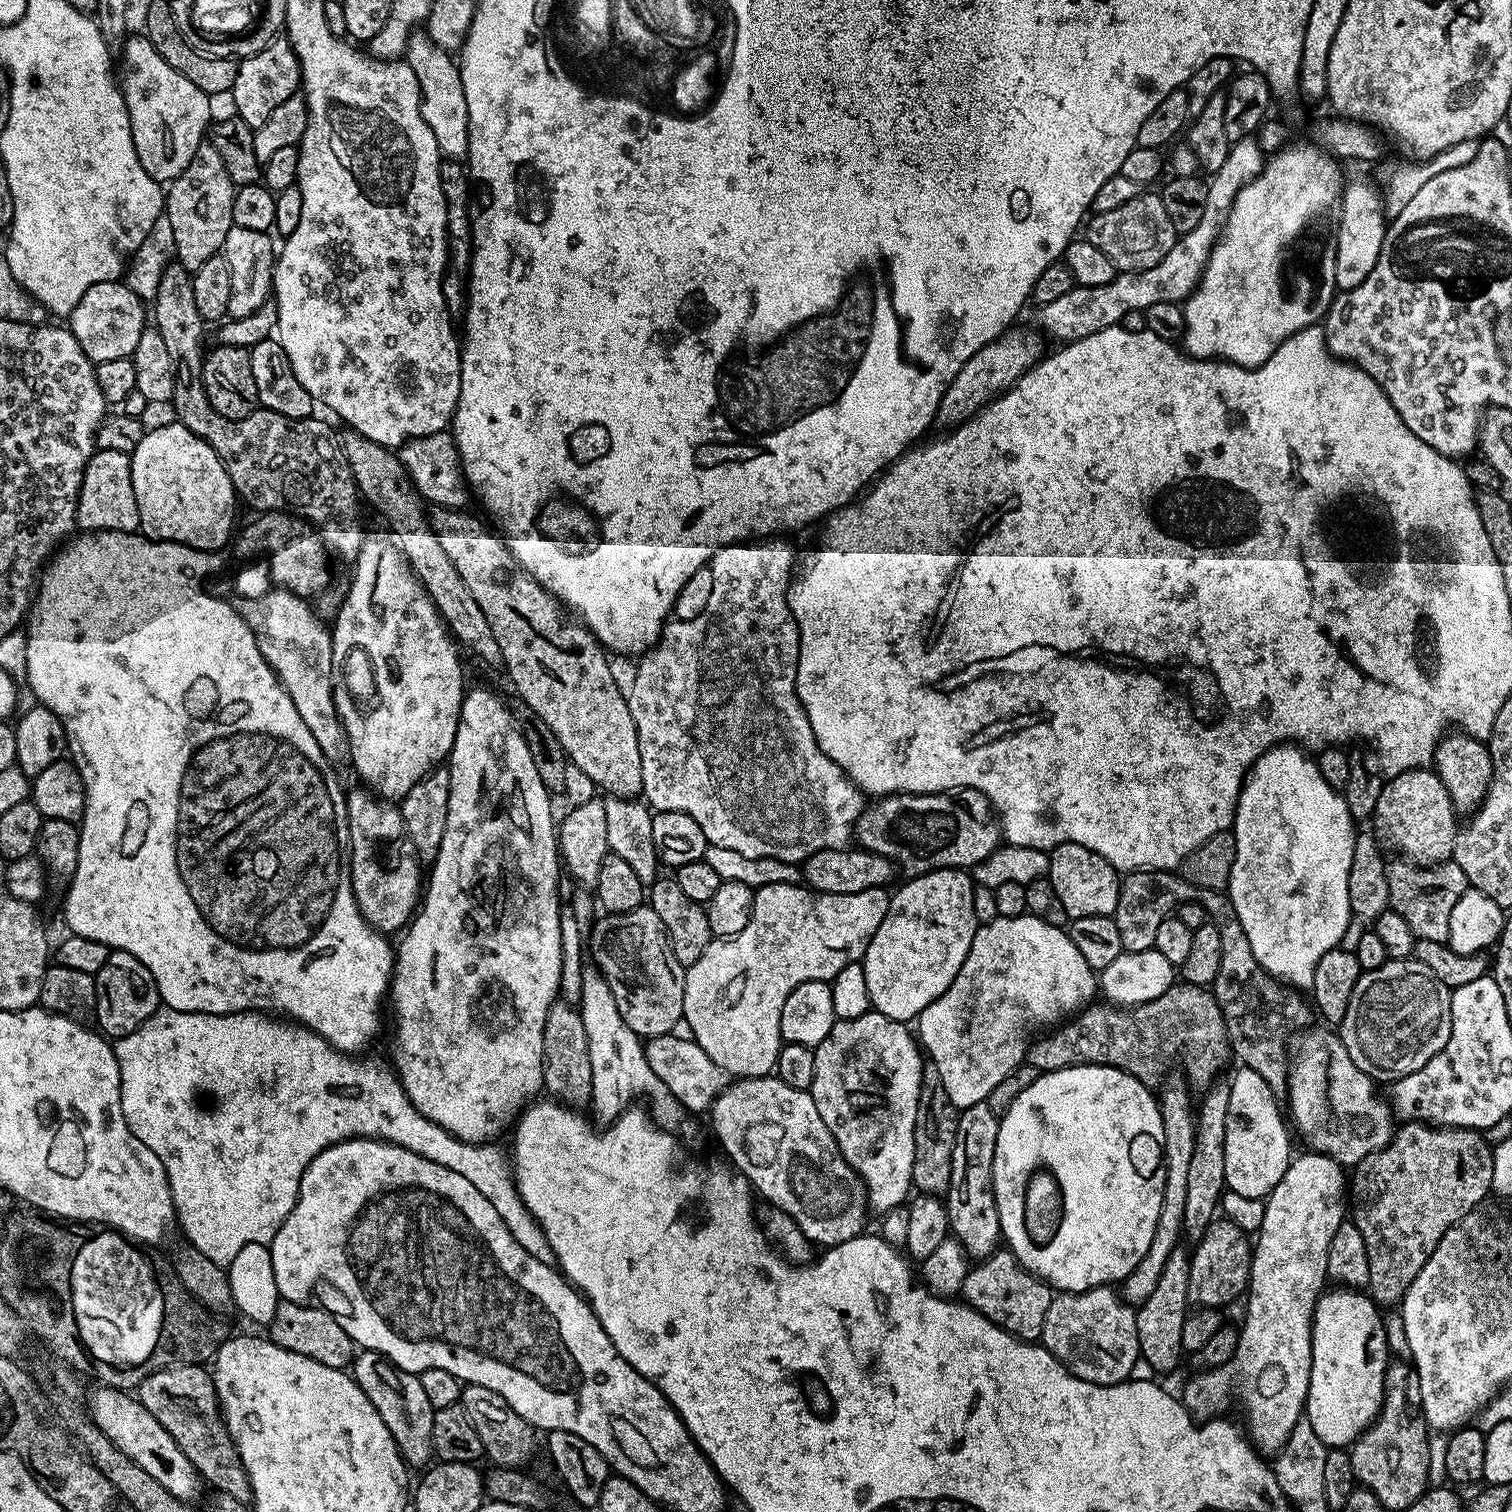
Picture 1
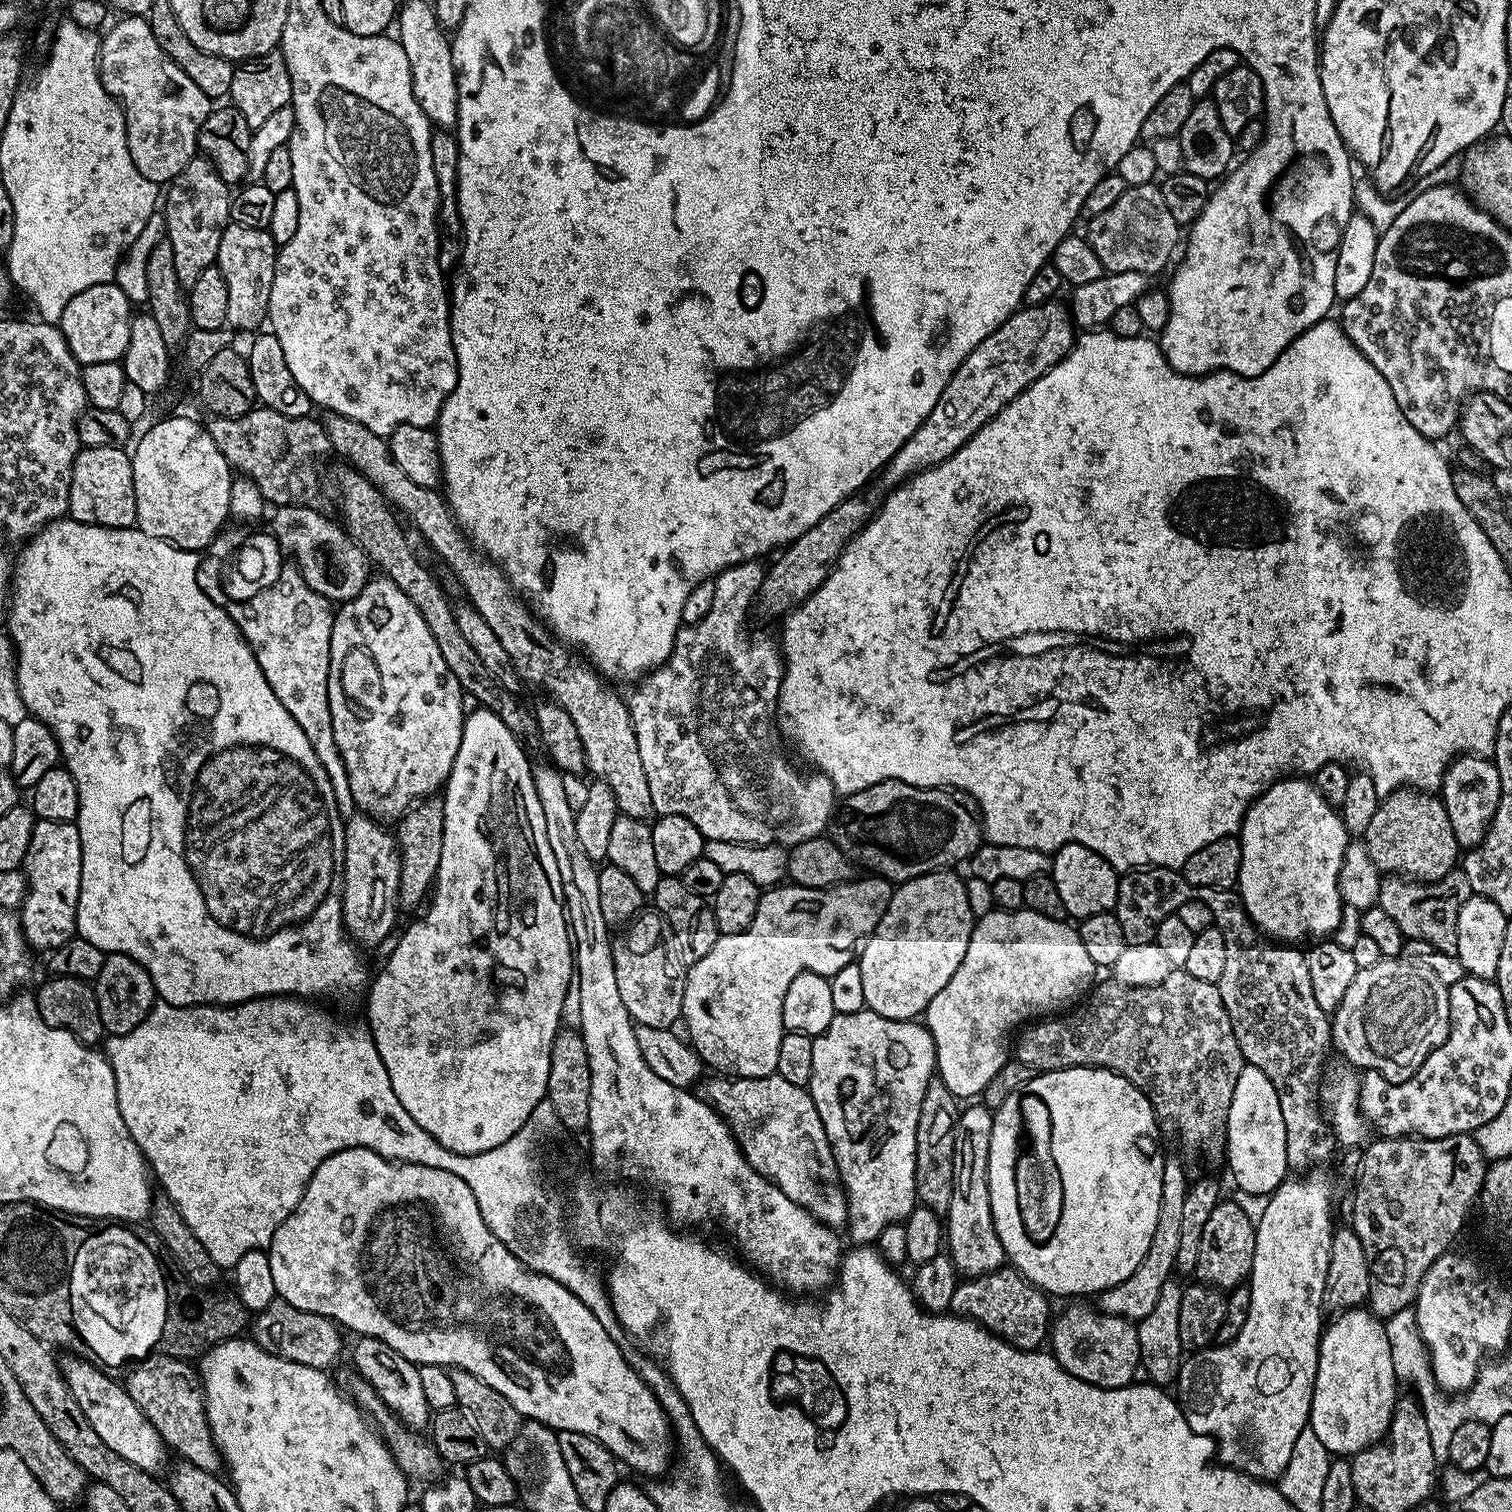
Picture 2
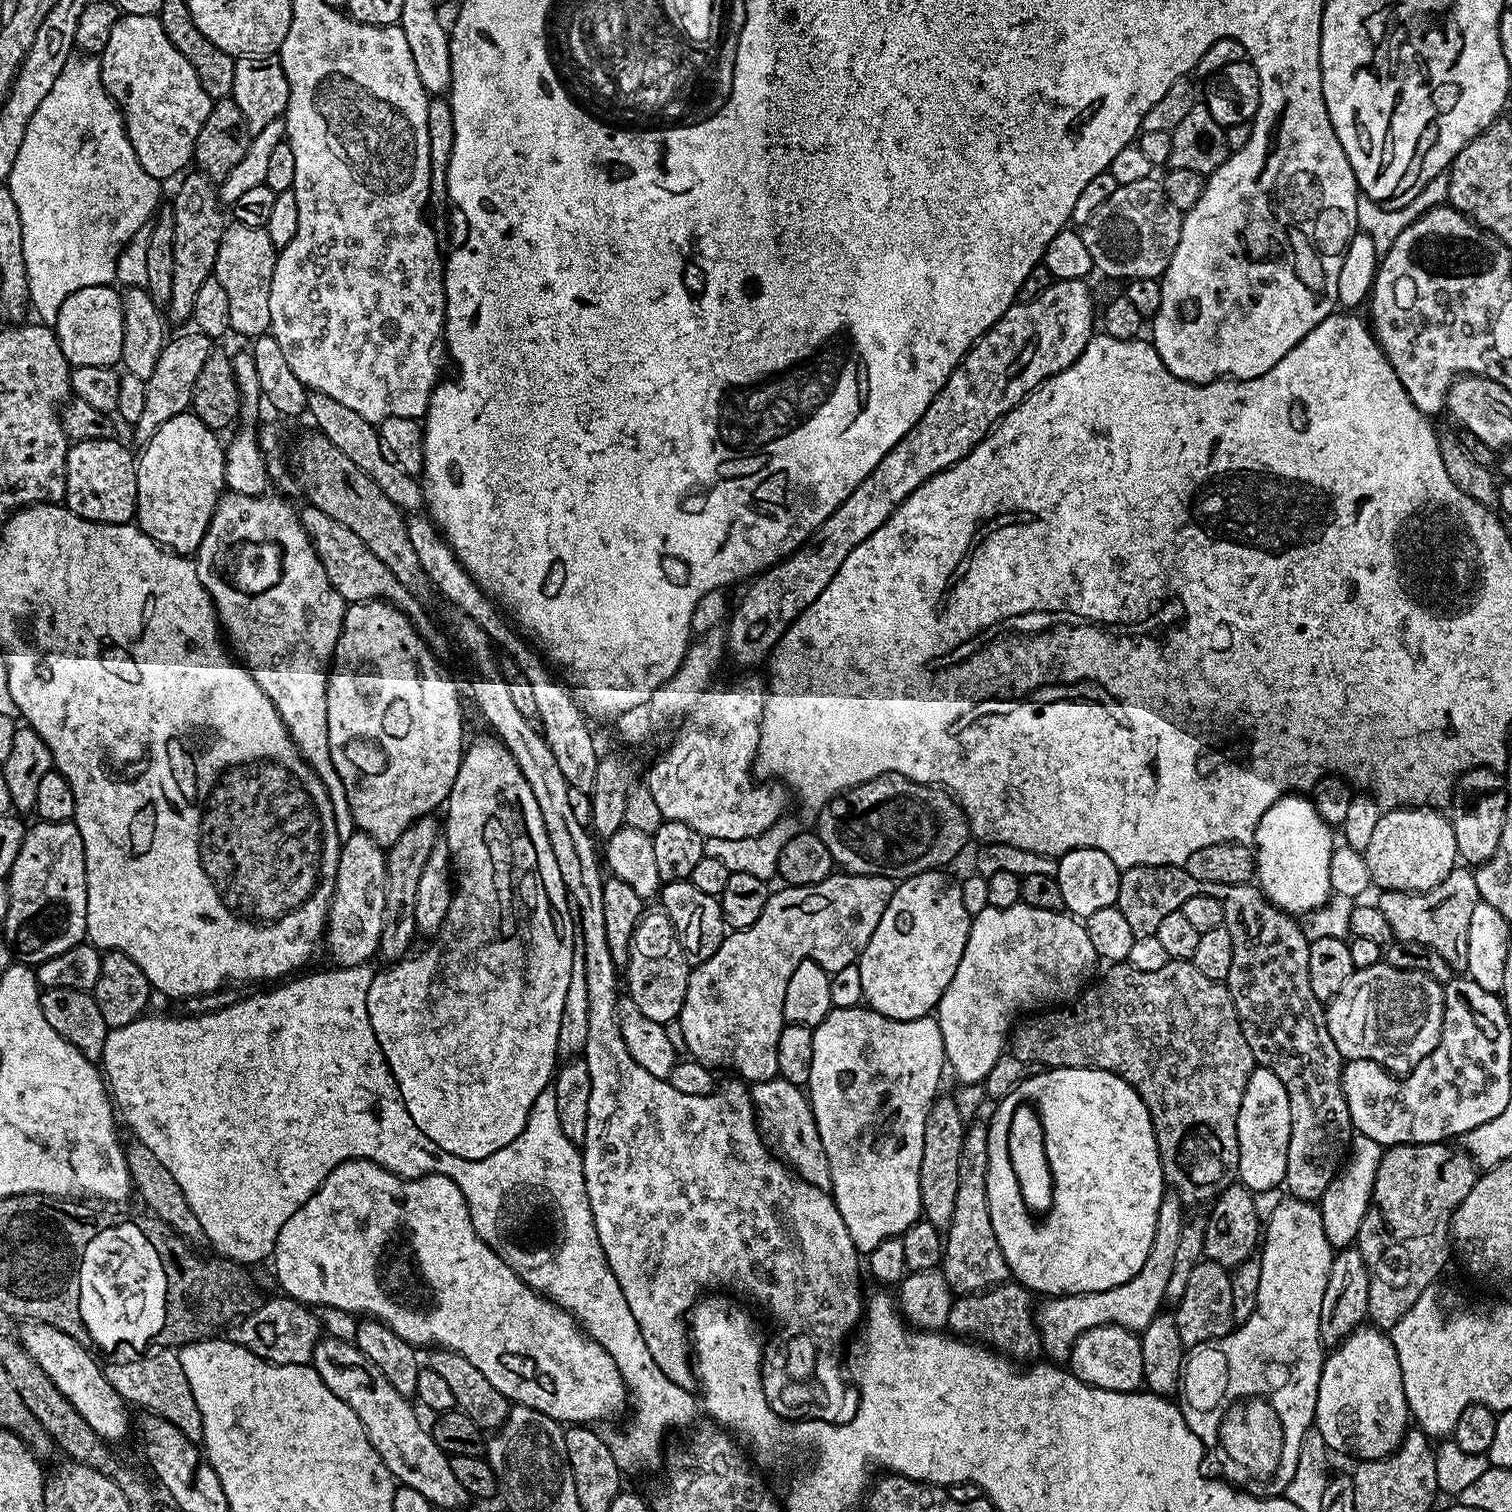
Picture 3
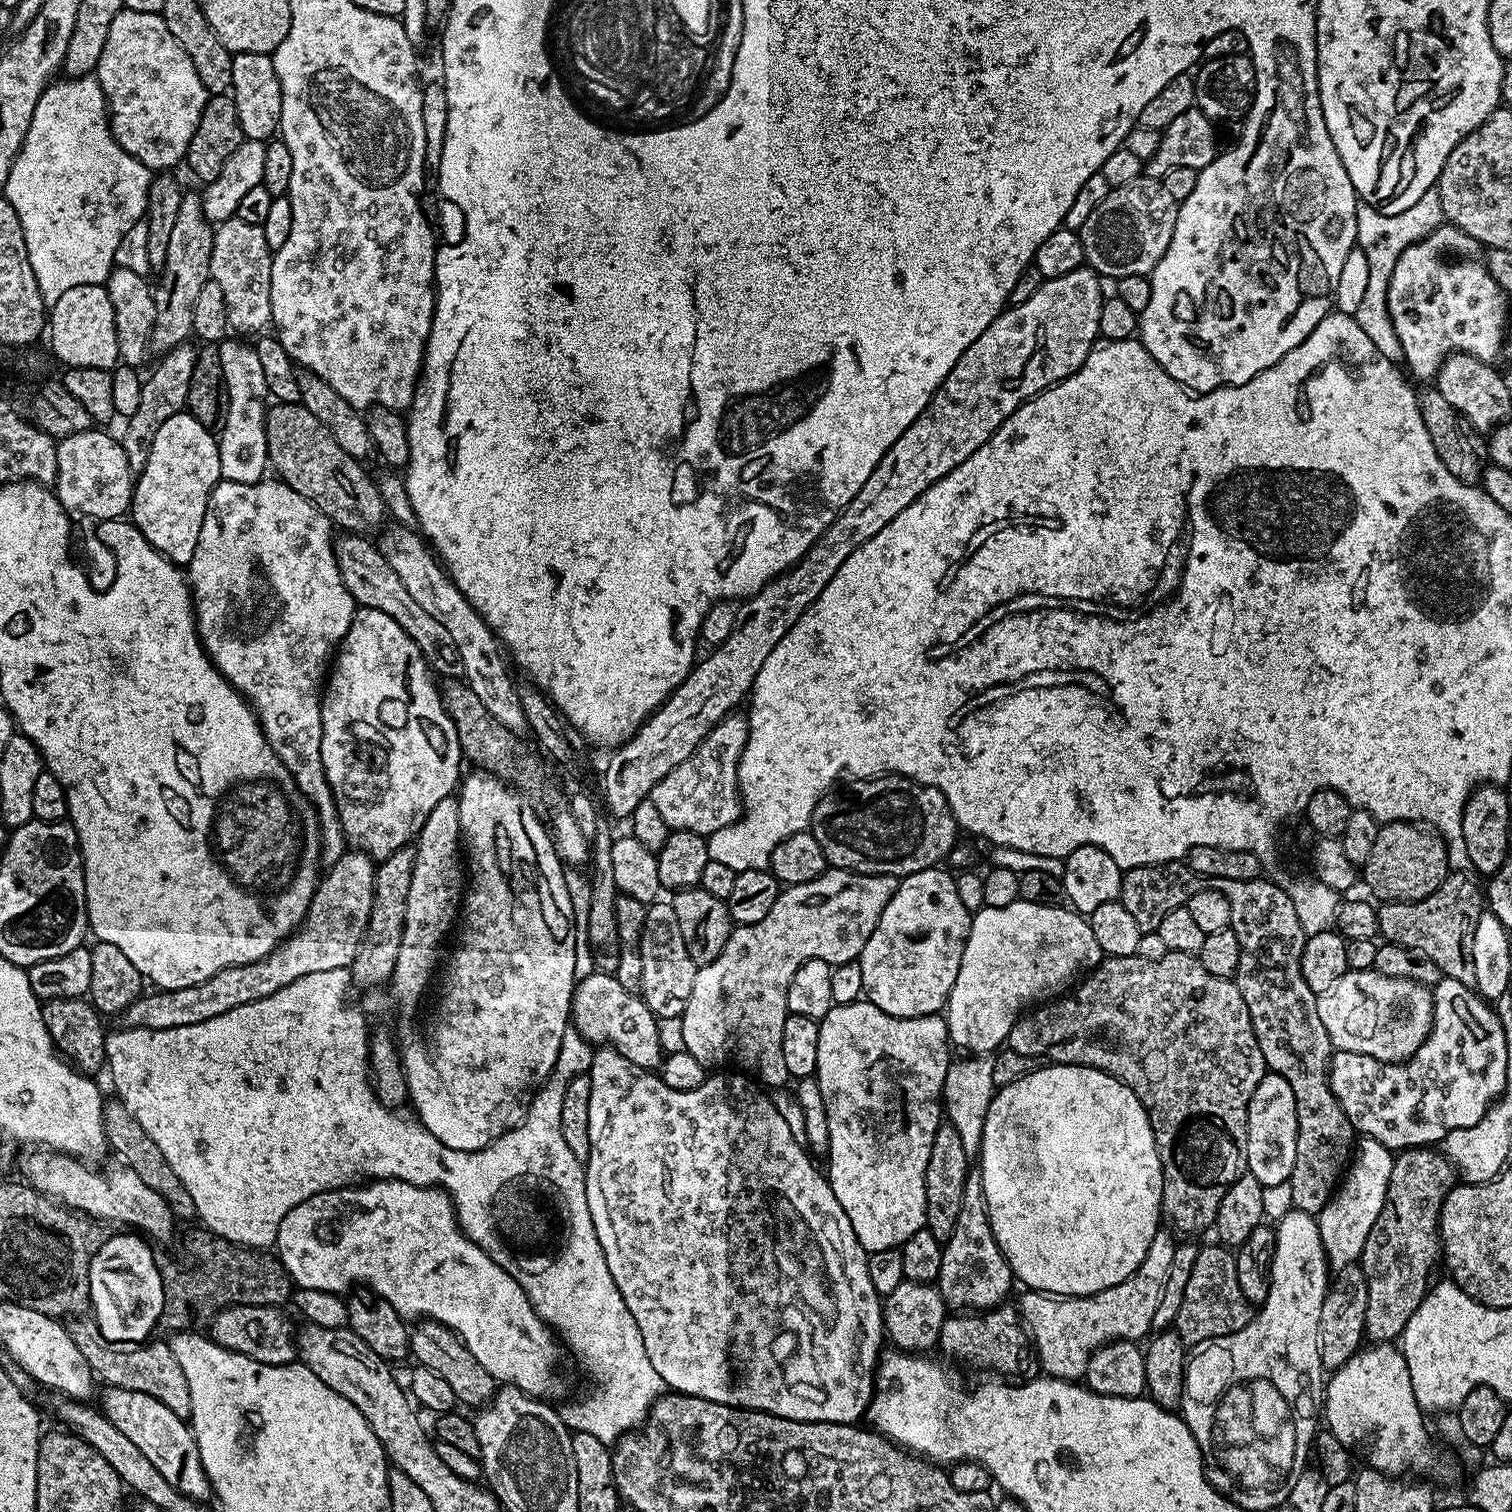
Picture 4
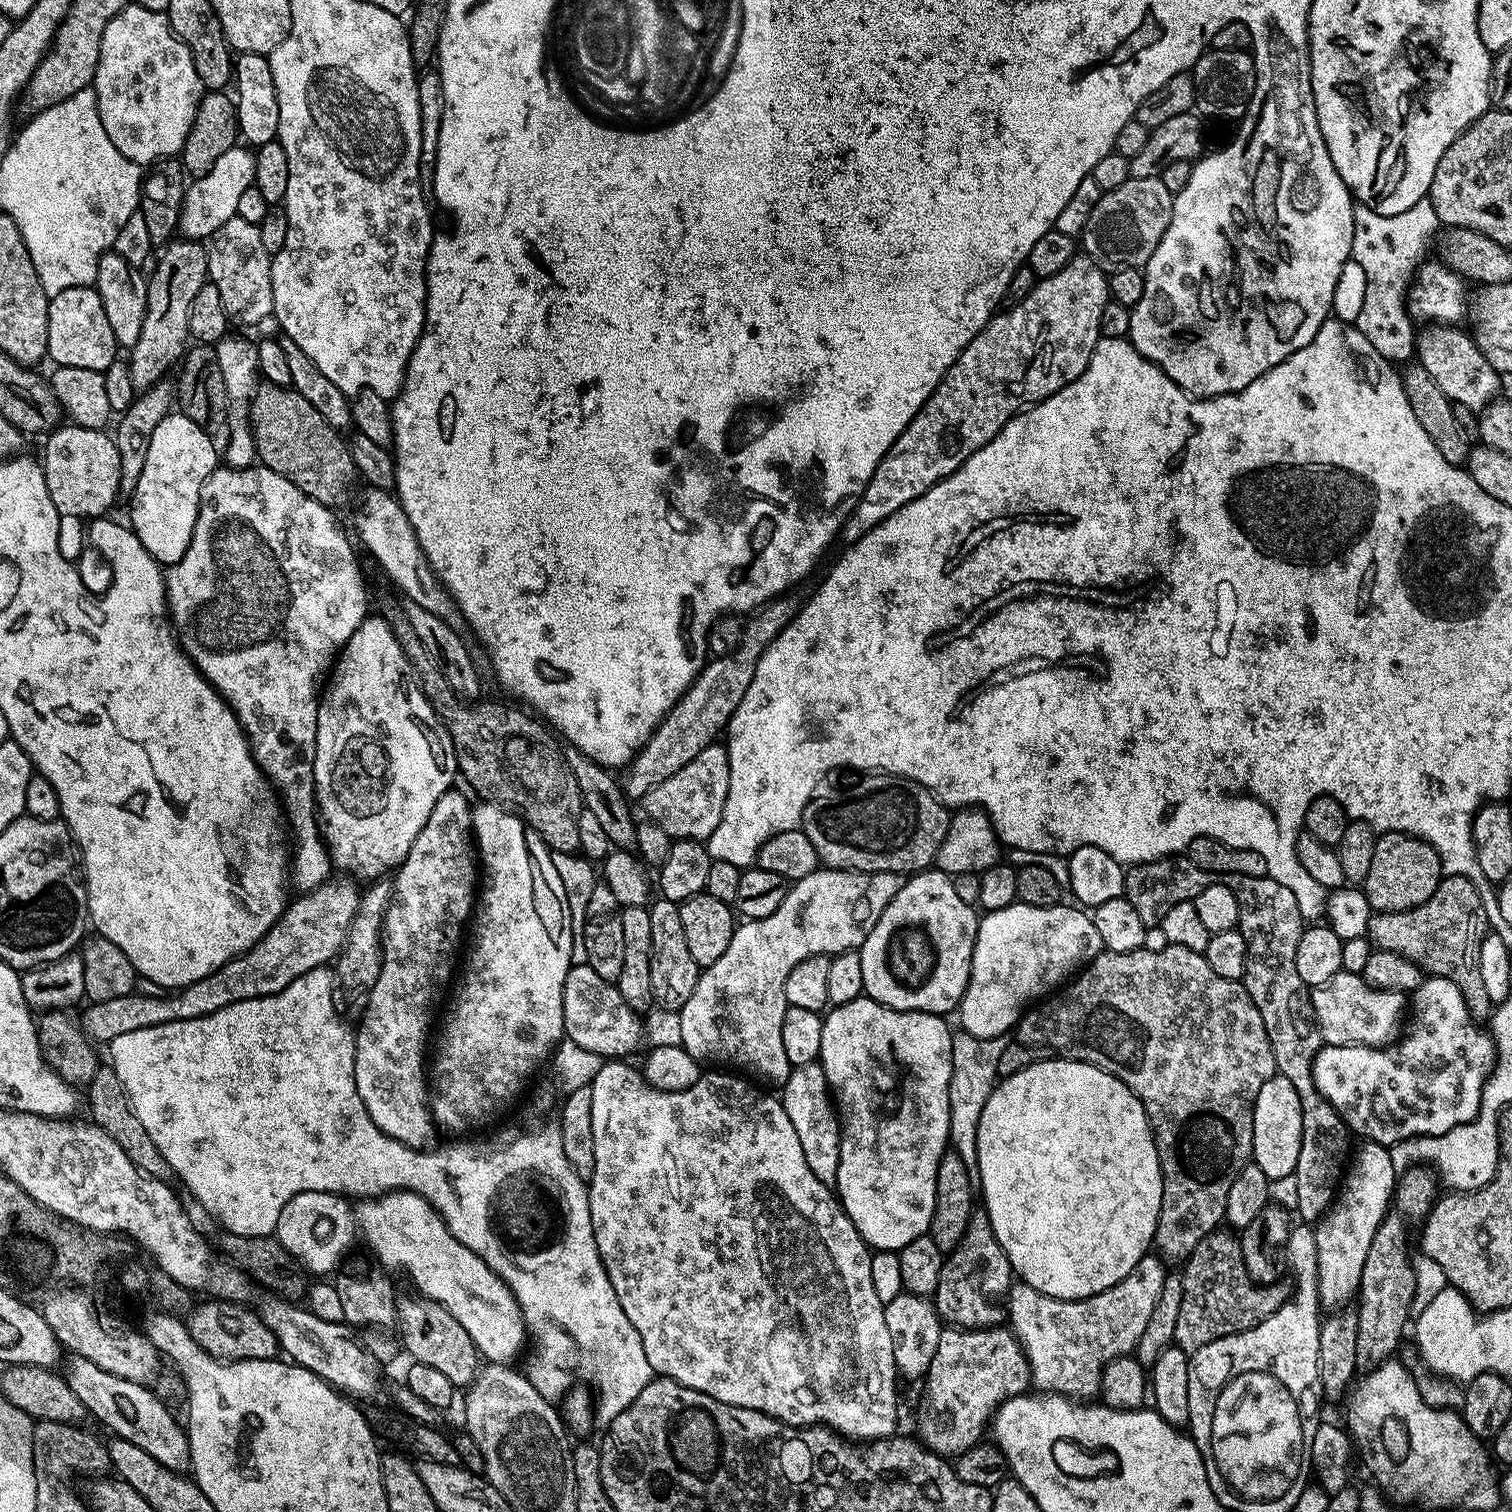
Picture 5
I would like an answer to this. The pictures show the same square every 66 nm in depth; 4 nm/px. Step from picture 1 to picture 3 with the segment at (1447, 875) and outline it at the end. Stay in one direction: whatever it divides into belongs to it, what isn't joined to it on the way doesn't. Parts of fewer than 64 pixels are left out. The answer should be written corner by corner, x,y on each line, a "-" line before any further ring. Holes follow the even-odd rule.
1457,866
1438,886
1428,892
1385,892
1379,893
1378,906
1390,922
1393,937
1400,942
1418,942
1422,946
1430,946
1454,970
1467,969
1466,946
1470,914
1474,914
1474,906
1481,903
1478,886
1473,869
1468,866

